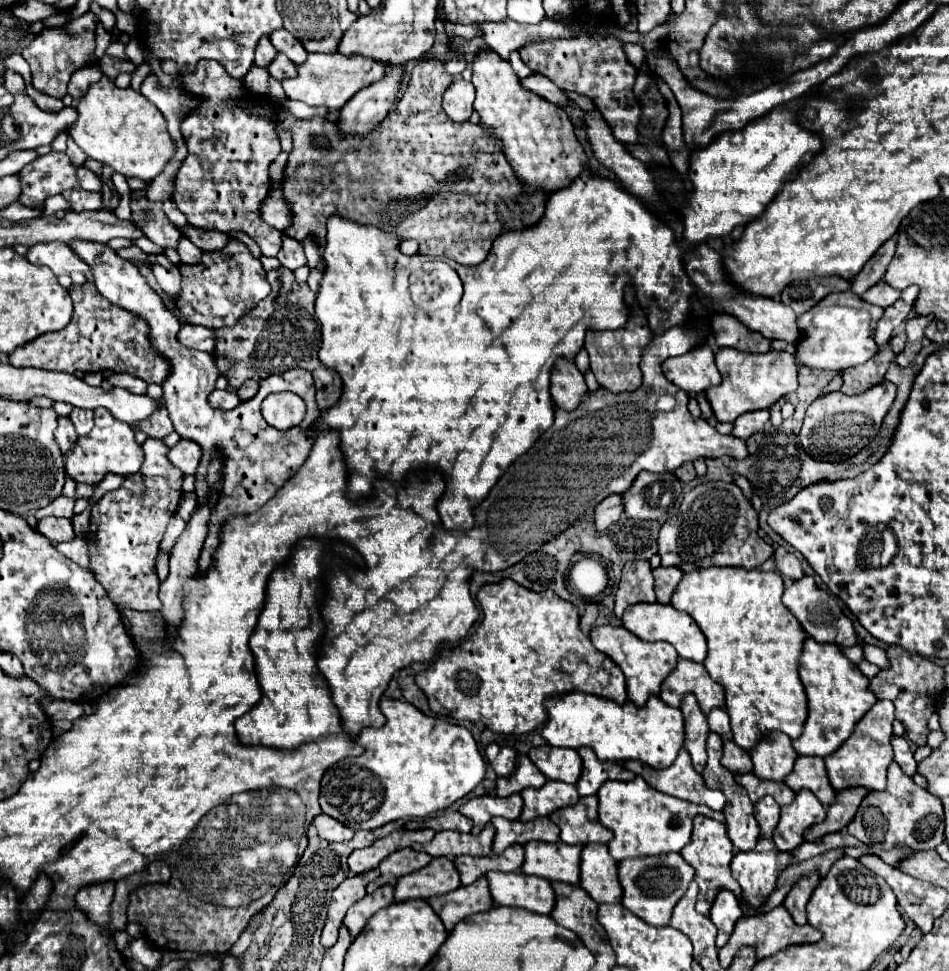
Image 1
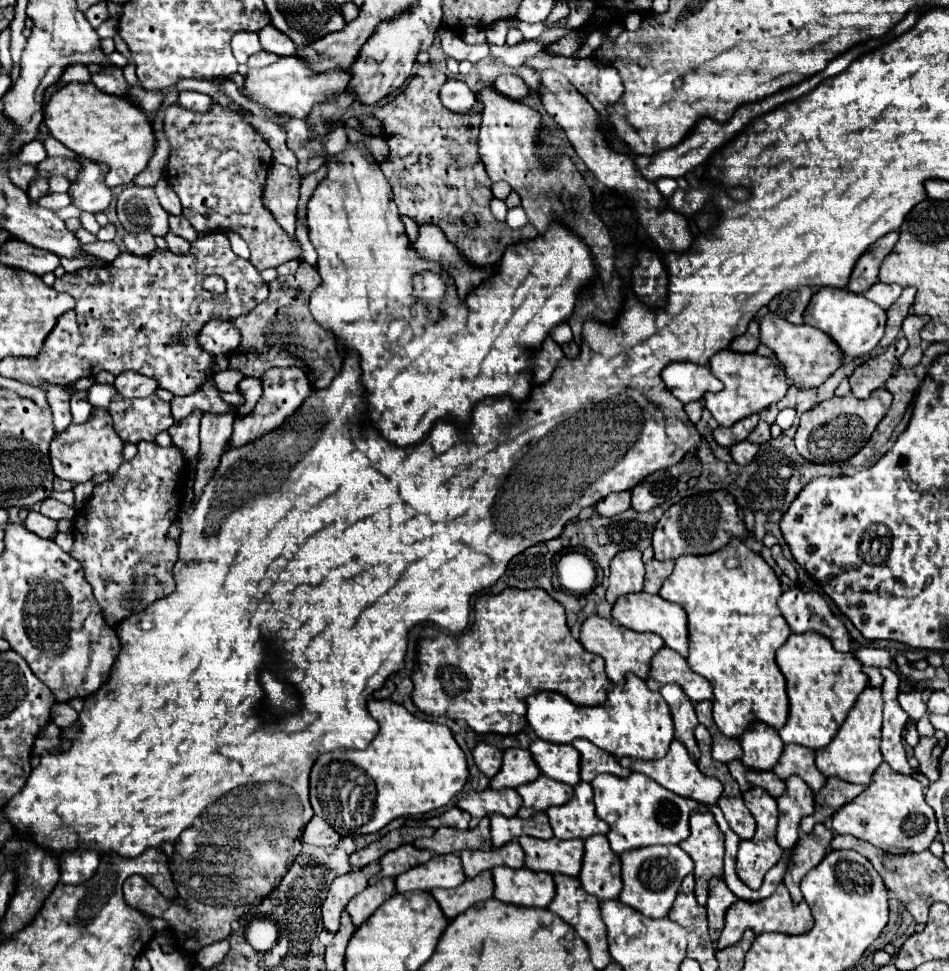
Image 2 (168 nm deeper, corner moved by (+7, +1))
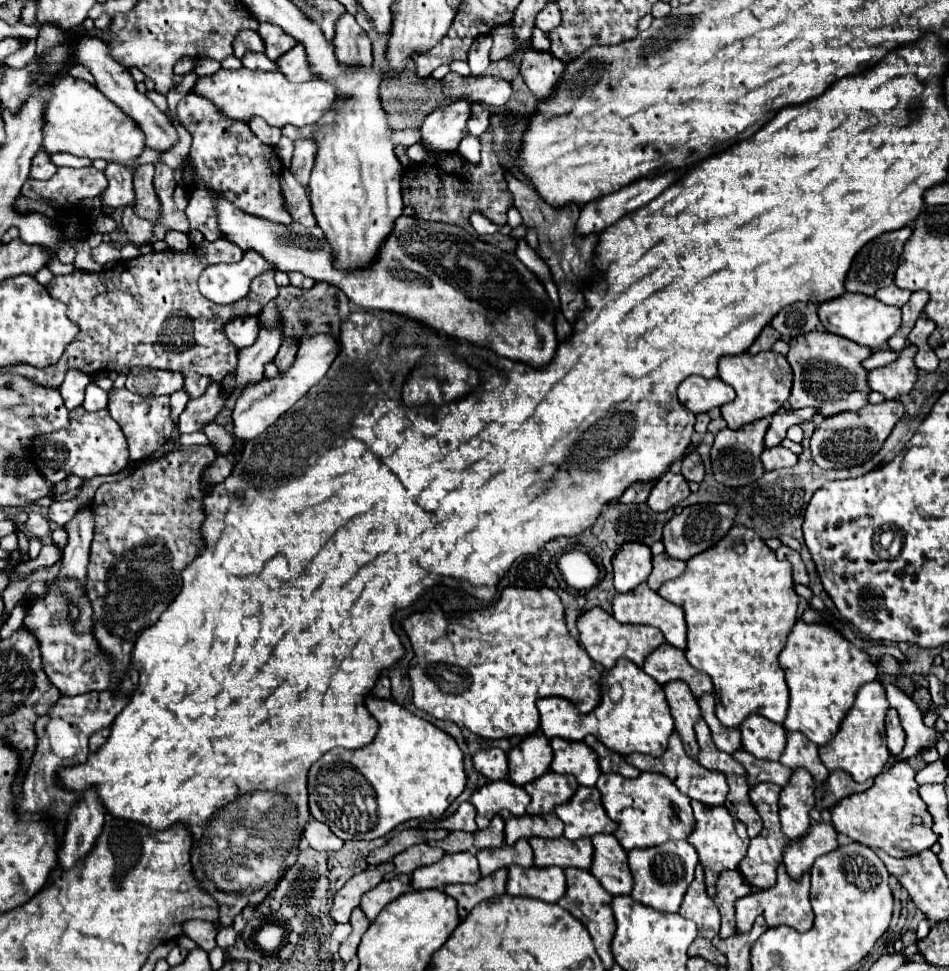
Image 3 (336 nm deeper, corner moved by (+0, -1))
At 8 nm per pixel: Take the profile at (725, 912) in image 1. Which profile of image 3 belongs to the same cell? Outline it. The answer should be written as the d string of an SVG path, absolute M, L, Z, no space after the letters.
M733 869L733 871L723 871L719 875L719 881L717 881L717 895L715 895L715 905L721 913L721 919L723 919L723 927L725 923L731 923L733 927L733 921L735 921L735 901L739 897L745 897L751 893L751 887L747 885L745 877L739 873L739 869Z

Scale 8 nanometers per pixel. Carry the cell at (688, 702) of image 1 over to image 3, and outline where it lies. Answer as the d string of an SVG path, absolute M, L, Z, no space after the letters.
M669 681L663 685L663 691L671 709L671 717L675 719L675 731L681 735L685 753L689 757L697 757L699 745L693 731L695 721L701 717L697 697L691 693L691 689L687 689L687 685L683 685L683 681Z

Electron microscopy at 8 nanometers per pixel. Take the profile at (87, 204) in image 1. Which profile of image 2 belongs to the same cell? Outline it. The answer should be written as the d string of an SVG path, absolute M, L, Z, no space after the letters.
M82 159L80 165L80 175L76 177L76 183L70 183L68 189L72 205L88 213L104 211L112 201L112 193L104 183L104 173L108 167L90 159Z

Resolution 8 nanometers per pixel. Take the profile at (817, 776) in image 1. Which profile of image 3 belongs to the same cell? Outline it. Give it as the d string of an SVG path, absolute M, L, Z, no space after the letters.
M787 733L787 745L785 745L783 757L779 761L783 765L787 765L789 769L797 769L797 767L807 769L817 783L823 783L829 775L829 771L825 769L825 765L819 759L817 745L807 741L807 737L803 737L803 733Z

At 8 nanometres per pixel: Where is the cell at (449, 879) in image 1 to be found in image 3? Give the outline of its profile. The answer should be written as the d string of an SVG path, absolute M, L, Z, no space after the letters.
M463 851L455 855L445 855L441 861L419 867L411 875L413 889L443 889L451 883L475 883L481 879L479 863L475 853Z

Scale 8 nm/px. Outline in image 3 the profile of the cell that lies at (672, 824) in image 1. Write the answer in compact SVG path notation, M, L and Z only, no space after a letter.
M643 771L635 779L627 779L619 773L603 773L595 785L603 795L603 807L607 815L617 823L615 837L619 839L625 851L637 847L655 847L665 841L687 839L693 831L693 813L689 799L667 781L661 773Z

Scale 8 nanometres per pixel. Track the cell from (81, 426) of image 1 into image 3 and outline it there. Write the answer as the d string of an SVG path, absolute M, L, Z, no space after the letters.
M93 381L93 383L87 387L83 407L85 407L87 411L99 411L99 409L107 407L107 391L103 391L103 389Z

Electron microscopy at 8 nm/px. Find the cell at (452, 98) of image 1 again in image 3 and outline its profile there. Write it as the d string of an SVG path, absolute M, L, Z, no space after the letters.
M453 101L429 113L421 127L423 147L427 151L455 151L471 117L469 107L469 101Z

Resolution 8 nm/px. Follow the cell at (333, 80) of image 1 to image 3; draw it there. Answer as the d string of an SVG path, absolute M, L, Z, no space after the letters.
M219 69L209 77L199 77L193 93L209 99L227 121L249 123L253 117L265 119L269 125L283 129L285 125L305 127L315 123L321 113L328 111L336 99L333 85L325 81L309 81L309 83L291 83L279 71L251 71L251 69Z

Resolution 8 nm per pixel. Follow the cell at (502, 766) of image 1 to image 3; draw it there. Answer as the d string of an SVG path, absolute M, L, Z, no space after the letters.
M481 749L473 755L475 769L491 781L507 779L507 755L501 749Z

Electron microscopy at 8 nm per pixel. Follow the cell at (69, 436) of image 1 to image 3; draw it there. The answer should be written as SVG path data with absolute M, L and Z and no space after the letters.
M69 369L67 371L67 377L63 381L63 385L59 387L61 395L63 395L63 401L65 401L65 407L69 411L73 411L75 407L79 407L83 403L83 397L85 397L85 387L91 383L93 379L87 377L87 373L79 373L79 369Z

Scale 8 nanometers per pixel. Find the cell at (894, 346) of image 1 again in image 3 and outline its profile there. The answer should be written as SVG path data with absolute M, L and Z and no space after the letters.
M907 345L901 353L899 359L873 369L869 373L869 385L873 391L879 391L885 399L897 399L905 393L909 393L915 383L917 383L917 375L919 369L915 367L915 355L917 355L917 347L915 345Z

